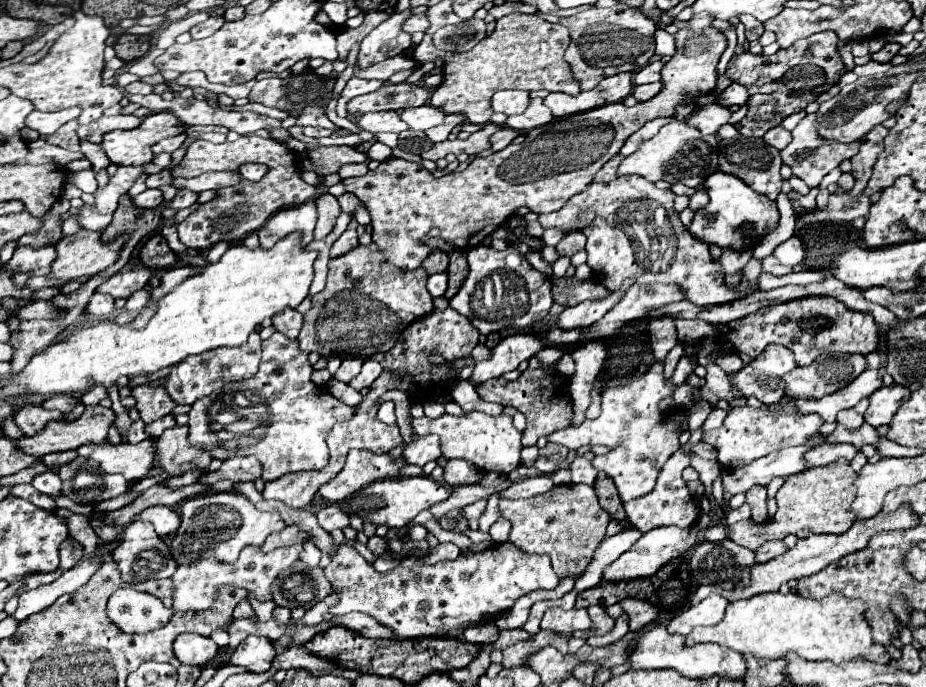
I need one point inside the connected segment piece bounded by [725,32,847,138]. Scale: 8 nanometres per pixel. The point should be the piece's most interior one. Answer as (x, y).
(813, 64)

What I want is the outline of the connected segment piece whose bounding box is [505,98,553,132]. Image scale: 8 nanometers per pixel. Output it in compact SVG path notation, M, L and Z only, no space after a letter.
M533 98L529 108L519 114L519 116L509 116L505 126L513 128L513 130L519 130L519 132L529 132L537 126L543 126L543 124L549 124L553 120L551 116L551 110L547 110L547 106L543 104L541 98Z

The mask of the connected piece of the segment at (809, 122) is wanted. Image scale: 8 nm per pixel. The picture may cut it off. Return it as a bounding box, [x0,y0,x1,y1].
[781,114,861,188]

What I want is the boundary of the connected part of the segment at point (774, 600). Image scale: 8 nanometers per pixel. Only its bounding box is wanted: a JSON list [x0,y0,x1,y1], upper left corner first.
[685,592,889,664]

